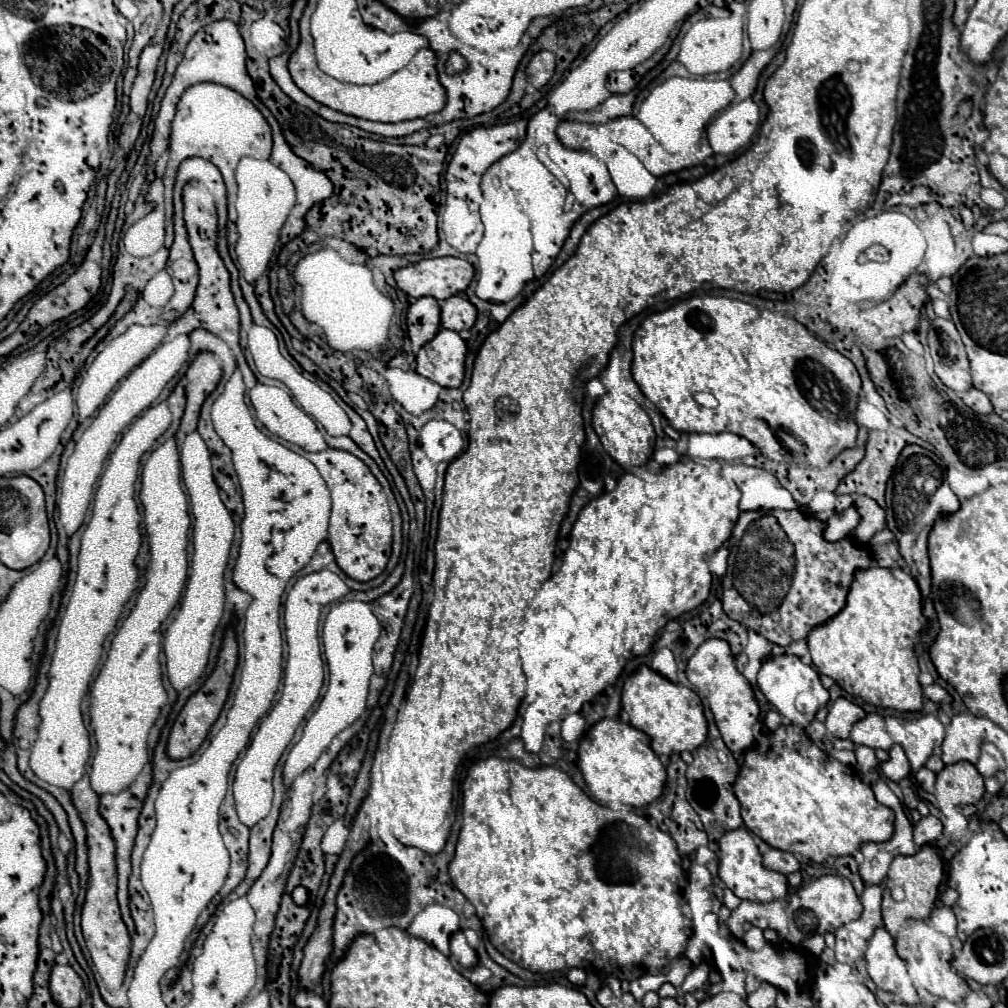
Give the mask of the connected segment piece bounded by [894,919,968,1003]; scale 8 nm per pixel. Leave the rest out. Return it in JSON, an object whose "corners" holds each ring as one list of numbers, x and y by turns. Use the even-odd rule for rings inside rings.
{"corners":[[908,919,908,923,902,929,902,937,896,939,894,947,896,947,898,955,902,957,902,961,906,961,912,979,920,987,924,987,928,993,932,993,936,997,944,997,944,999,954,1001,954,1003,962,1003,962,999,968,991,968,983,962,977,958,977,958,973,950,965,952,945,950,945,950,939,946,935,932,929,926,921]]}

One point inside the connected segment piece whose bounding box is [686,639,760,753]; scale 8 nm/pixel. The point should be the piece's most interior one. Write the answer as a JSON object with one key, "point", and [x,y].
{"point":[711,672]}

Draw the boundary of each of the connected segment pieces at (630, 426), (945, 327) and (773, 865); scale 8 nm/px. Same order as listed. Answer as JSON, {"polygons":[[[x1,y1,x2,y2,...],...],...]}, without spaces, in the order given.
{"polygons":[[[614,393,612,397,600,399,592,411,592,427,600,437,600,443,604,445,606,453,620,465,644,465,652,457,654,451,654,441,656,441,656,433,652,427,652,421,648,417,648,413,626,393]],[[934,319,928,329,928,345,940,381,956,393,964,393,966,389,970,389,970,361,966,357,960,333,950,319]],[[768,849,764,853,764,867,774,869,782,875,788,875,788,873,798,871,800,863,792,853,786,853,786,851,780,851,780,849]]]}

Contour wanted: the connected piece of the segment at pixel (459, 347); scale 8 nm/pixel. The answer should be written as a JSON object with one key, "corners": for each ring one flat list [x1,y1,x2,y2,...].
{"corners":[[440,329,436,337,420,347,416,371,442,387,460,387,464,379,466,343,456,331]]}

